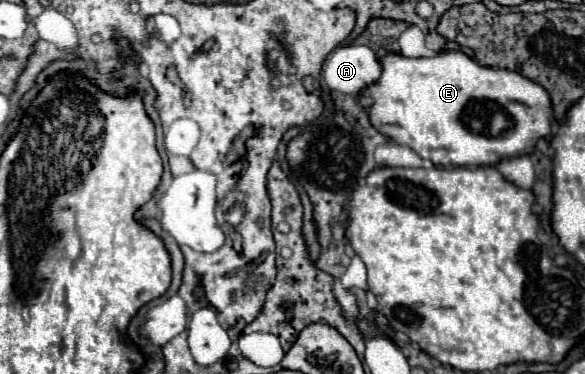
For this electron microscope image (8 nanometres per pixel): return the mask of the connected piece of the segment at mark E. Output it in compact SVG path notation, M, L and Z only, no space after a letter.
M441 50L431 58L407 58L401 54L387 54L379 58L381 62L381 76L379 80L375 80L371 86L365 86L359 90L361 96L371 98L371 106L369 106L369 122L371 126L389 136L395 144L403 144L407 148L411 148L417 156L421 156L423 160L431 160L433 164L453 164L453 166L491 166L497 164L501 158L505 156L519 156L519 154L529 154L535 146L535 142L543 136L549 134L549 126L553 120L553 110L551 110L551 100L547 98L547 92L543 90L543 86L535 86L535 82L531 82L529 78L523 78L517 72L509 72L503 68L487 68L487 66L479 66L475 60L471 60L467 54L463 52L455 52L455 50Z

